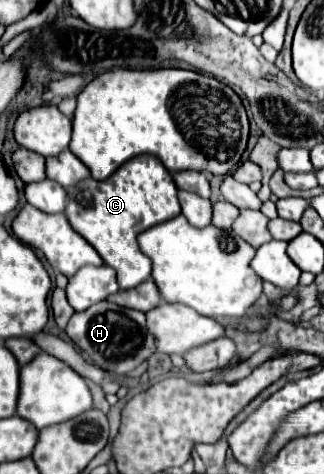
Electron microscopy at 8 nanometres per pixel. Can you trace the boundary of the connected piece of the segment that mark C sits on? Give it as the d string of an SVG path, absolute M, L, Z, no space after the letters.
M136 155L134 159L118 167L118 171L110 175L110 179L96 181L88 177L78 185L68 187L66 193L68 203L64 213L72 229L82 235L92 247L96 247L104 263L116 271L120 289L132 289L144 283L150 277L152 263L140 251L136 235L152 225L180 215L180 203L176 197L178 189L170 171L160 163L160 159L154 155Z

